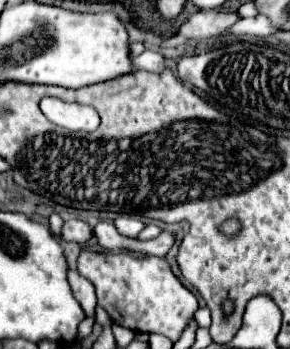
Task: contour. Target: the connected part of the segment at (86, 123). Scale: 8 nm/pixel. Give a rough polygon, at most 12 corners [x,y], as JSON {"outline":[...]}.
{"outline":[[42,99],[42,113],[68,131],[94,131],[94,107]]}

